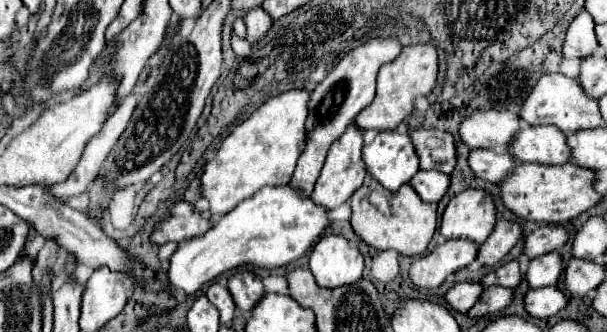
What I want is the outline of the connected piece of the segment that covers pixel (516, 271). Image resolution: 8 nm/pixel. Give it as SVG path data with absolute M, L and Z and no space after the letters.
M512 259L508 261L506 265L500 265L498 269L490 271L486 277L482 277L482 283L484 287L490 287L490 285L502 285L502 287L518 287L522 281L522 271L520 271L520 263L518 259Z

